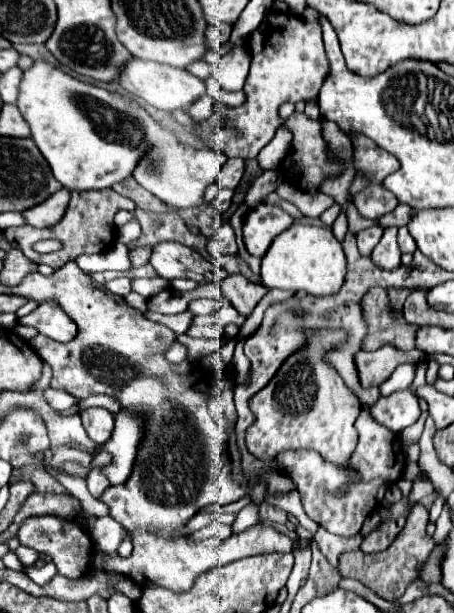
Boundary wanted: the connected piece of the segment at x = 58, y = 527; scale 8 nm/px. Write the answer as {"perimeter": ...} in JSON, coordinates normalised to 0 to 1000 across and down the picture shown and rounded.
{"perimeter":[[[81,842],[81,845],[59,845],[51,858],[42,861],[42,884],[51,891],[64,891],[81,897],[95,907],[117,910],[130,936],[148,943],[174,943],[192,936],[192,917],[205,900],[205,884],[196,871],[187,868],[183,858],[165,855],[161,848],[139,848],[121,842]]]}

